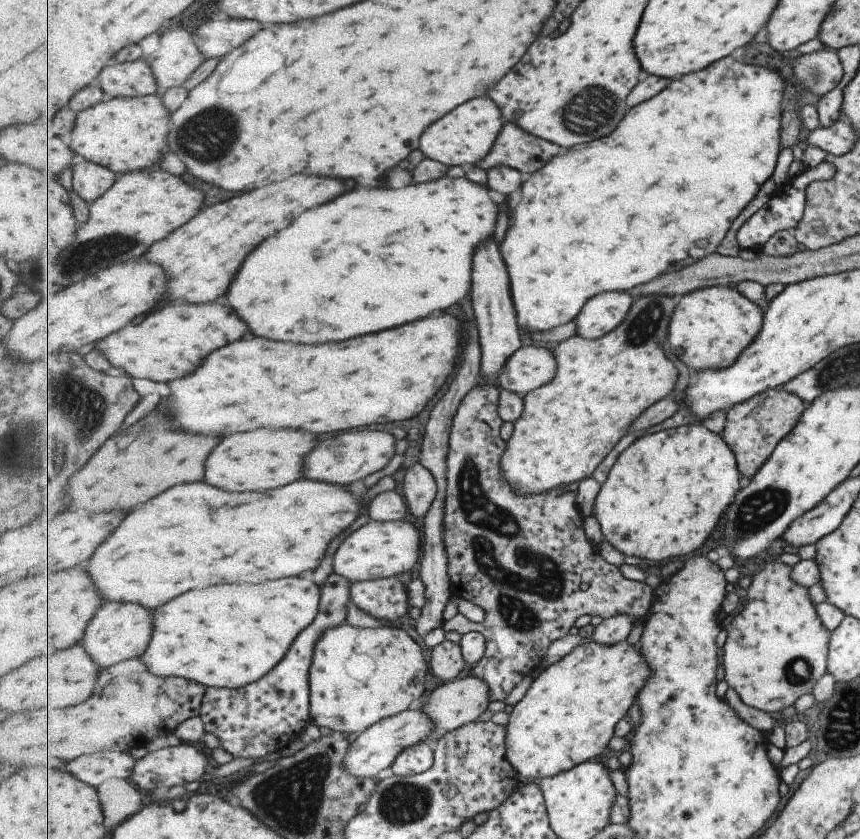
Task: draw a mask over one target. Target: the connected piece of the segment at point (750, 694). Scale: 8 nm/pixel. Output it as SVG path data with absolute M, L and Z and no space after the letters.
M775 559L761 564L752 575L752 582L746 590L742 610L727 626L727 639L723 646L722 666L724 678L729 688L734 688L739 696L753 708L774 714L776 717L785 708L791 708L801 696L812 692L817 681L824 676L825 652L829 632L823 628L815 610L807 598L807 588L793 582L792 566Z

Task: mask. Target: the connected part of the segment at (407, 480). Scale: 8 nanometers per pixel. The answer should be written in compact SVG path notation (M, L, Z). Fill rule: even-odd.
M421 462L415 463L406 471L402 486L410 513L415 518L427 516L439 494L437 480L433 473Z

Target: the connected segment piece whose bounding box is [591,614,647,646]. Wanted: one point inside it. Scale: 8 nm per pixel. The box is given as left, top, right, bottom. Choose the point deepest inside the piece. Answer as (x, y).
(616, 629)

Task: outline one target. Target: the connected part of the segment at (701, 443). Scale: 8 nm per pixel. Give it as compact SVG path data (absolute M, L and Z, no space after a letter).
M697 422L661 430L639 438L618 456L602 484L594 515L601 523L604 540L623 555L653 562L687 556L707 542L723 512L733 504L741 477L737 456L721 434Z

